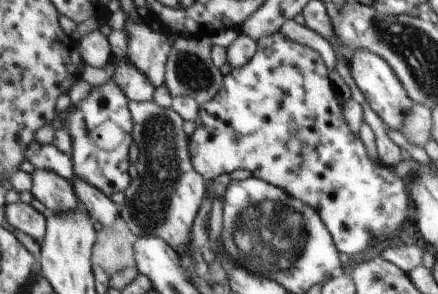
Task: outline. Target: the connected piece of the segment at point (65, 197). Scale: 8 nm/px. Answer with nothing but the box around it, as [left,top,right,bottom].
[30,169,80,213]

